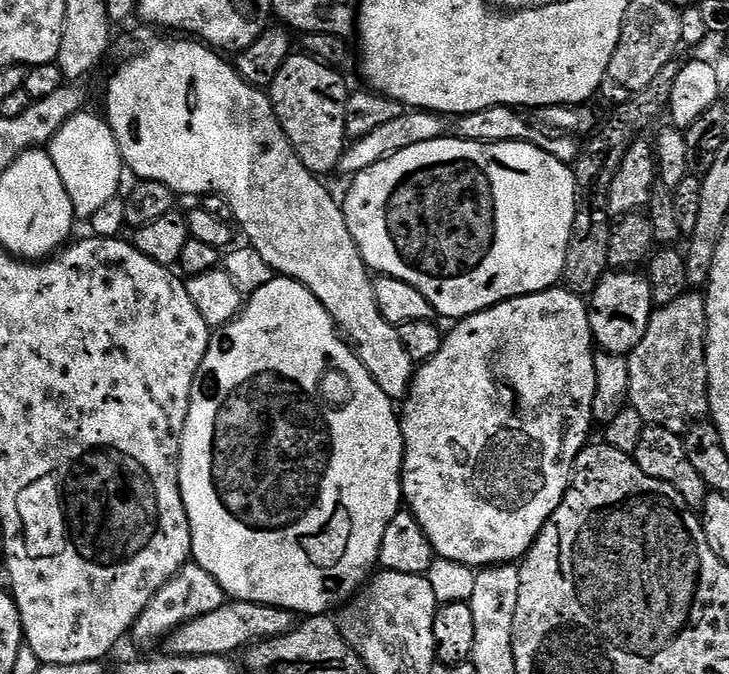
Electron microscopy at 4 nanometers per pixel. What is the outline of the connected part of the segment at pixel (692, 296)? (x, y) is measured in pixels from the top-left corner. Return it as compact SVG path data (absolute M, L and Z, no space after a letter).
M696 290L685 292L680 298L657 307L647 324L641 342L627 356L629 388L627 401L638 410L641 418L649 425L660 425L671 432L683 433L699 419L709 415L708 410L708 311L706 298Z

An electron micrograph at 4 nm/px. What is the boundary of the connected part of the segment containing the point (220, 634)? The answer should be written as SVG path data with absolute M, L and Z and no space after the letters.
M229 599L218 610L210 614L202 614L182 626L178 626L166 638L167 655L169 656L227 656L232 652L247 649L262 640L273 640L286 634L294 627L293 613L287 608L255 604L245 600Z

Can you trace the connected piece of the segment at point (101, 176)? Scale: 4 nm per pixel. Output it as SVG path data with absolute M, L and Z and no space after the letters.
M85 110L71 116L46 148L54 158L54 166L58 166L62 186L66 186L66 194L70 194L70 202L80 218L91 218L105 202L117 196L121 191L120 179L126 176L124 159L120 157L118 142L107 119L100 117L99 120L90 112Z

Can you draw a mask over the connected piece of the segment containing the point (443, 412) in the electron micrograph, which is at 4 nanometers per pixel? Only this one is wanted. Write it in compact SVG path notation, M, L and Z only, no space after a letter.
M557 286L547 292L535 292L533 296L516 296L487 308L484 312L475 312L466 316L455 325L451 333L445 335L442 350L434 354L425 364L419 365L412 373L412 385L408 395L402 401L400 429L404 439L404 469L400 475L400 485L404 491L403 503L407 511L418 518L418 526L426 530L430 538L433 553L439 559L450 562L462 562L475 568L490 568L519 561L538 538L542 526L558 510L566 494L568 484L572 481L572 467L581 450L589 443L594 421L592 405L595 394L595 358L594 341L588 317L589 305L567 287Z

